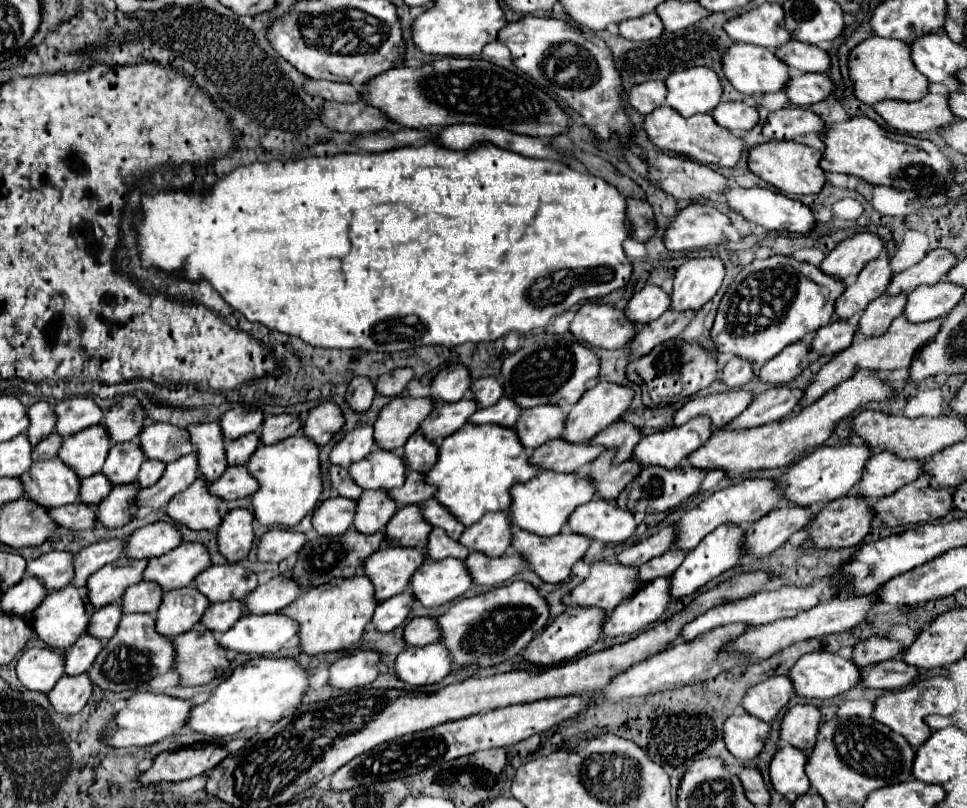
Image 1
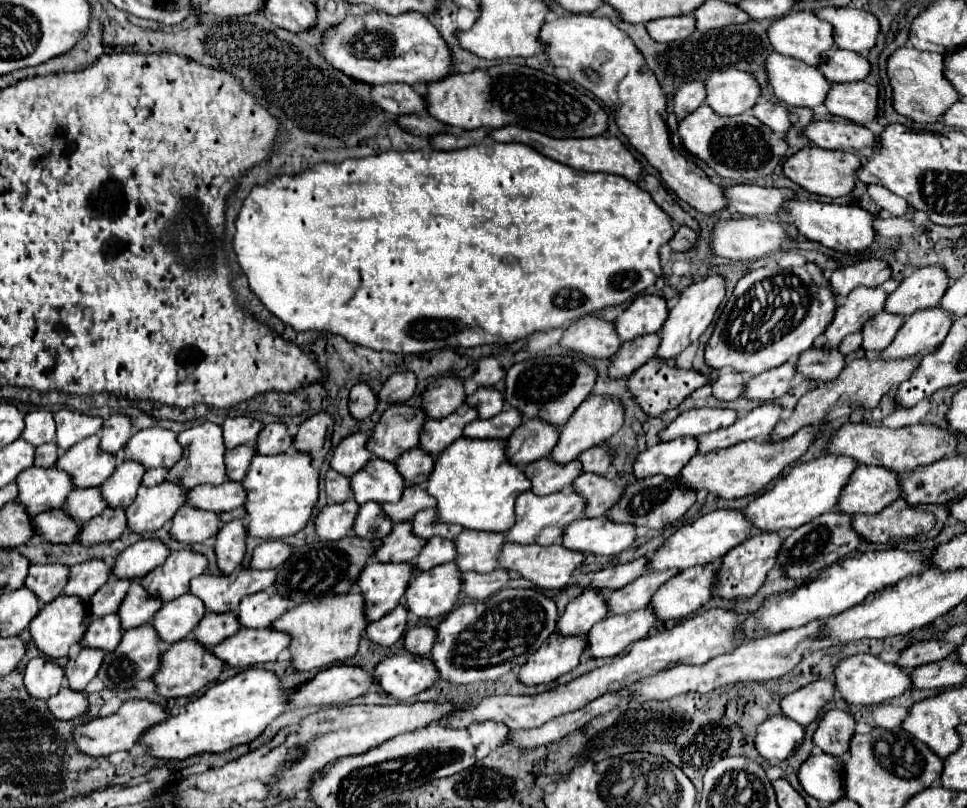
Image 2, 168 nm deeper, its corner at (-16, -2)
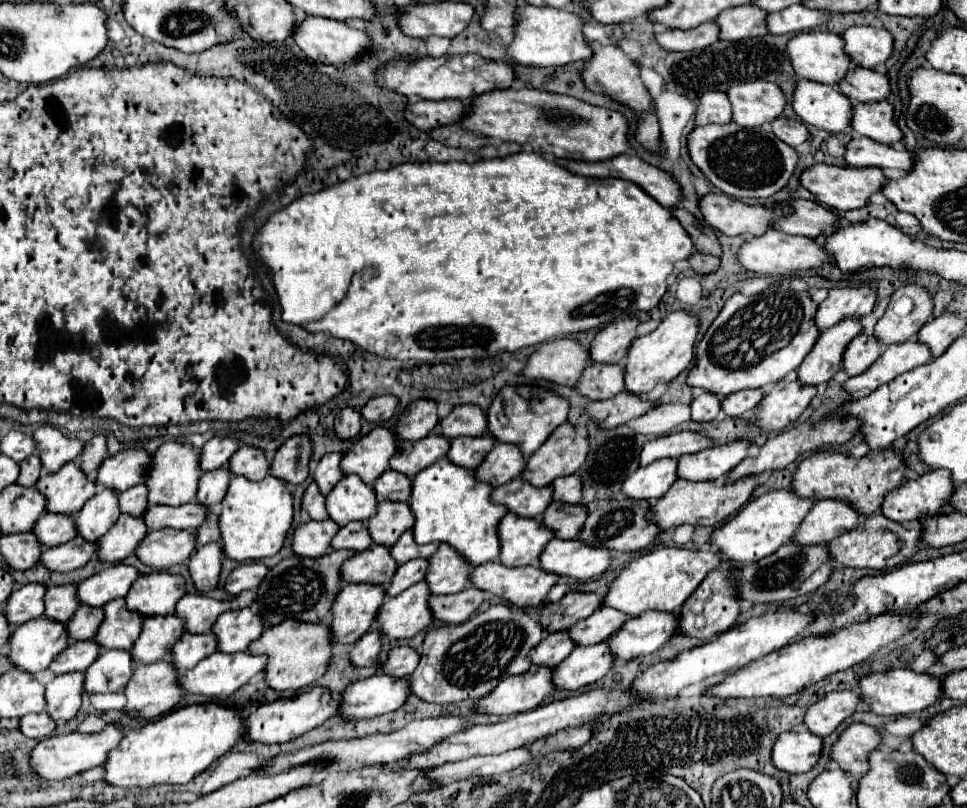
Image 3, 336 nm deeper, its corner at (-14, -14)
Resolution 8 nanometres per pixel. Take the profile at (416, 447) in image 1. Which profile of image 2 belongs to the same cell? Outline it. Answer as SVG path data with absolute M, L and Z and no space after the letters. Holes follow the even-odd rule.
M414 448L414 450L404 452L402 458L398 458L396 466L402 478L406 480L406 484L424 484L428 480L428 474L432 474L434 462L436 462L434 456L430 456L424 450Z

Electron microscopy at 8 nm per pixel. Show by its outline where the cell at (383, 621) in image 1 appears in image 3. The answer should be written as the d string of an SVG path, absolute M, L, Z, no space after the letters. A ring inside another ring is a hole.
M366 632L350 650L350 662L354 666L372 666L374 662L378 662L380 656L380 648L382 648L382 638L378 638L378 632Z

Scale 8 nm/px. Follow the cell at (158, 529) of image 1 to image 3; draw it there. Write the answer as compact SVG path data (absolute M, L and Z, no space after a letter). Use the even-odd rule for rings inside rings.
M114 564L106 570L82 580L78 584L76 596L82 606L102 608L106 602L114 598L124 598L130 584L138 578L136 568L126 564Z

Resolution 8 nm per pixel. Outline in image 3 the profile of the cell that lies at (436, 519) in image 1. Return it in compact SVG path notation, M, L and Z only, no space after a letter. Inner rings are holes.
M410 530L406 534L400 536L400 540L390 548L390 556L398 562L404 564L408 560L414 558L430 558L430 554L434 554L434 548L438 548L438 544L426 544L426 546L418 546L414 542L414 538L410 538Z

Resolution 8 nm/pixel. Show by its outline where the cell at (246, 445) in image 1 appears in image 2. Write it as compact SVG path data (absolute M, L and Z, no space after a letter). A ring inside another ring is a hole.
M238 446L226 452L226 478L242 482L252 458L256 456L256 446Z

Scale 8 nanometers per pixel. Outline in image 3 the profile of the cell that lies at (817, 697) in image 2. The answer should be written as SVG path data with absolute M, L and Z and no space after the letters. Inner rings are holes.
M842 690L842 692L830 692L822 700L818 700L810 710L806 712L804 724L810 732L818 736L832 734L846 718L850 718L856 712L856 706L862 702L858 692Z

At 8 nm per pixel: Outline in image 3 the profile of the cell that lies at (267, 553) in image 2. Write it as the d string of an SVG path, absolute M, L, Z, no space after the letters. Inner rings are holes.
M248 562L248 564L240 564L238 568L234 568L226 582L224 582L224 590L232 596L238 596L244 590L254 590L258 586L258 582L262 582L262 578L266 576L268 568L260 562Z

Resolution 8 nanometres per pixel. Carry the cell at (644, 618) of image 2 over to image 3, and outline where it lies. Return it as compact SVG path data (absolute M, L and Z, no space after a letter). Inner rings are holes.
M606 642L594 646L574 648L568 658L564 658L552 670L552 684L556 690L578 692L584 686L590 686L602 680L608 670L614 666L610 652L606 650Z

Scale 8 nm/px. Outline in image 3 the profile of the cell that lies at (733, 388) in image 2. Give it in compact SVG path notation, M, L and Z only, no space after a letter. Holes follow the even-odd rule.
M704 392L704 394L700 394L698 398L692 400L690 408L692 408L692 416L690 418L694 422L710 422L720 412L720 400L714 398L714 394Z

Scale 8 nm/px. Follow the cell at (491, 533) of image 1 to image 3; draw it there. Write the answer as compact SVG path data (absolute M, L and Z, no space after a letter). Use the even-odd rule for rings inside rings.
M438 546L428 558L428 572L424 576L430 594L456 594L470 582L470 568L462 566L462 558L450 550L450 546Z

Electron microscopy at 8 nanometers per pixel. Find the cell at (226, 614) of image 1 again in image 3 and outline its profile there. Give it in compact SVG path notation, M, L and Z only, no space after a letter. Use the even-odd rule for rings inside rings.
M184 634L172 648L172 664L178 672L194 668L202 658L214 654L214 638L210 634Z

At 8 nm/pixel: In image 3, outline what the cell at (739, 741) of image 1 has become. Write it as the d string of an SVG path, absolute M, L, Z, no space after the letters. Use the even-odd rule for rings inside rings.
M810 730L786 732L778 738L772 750L772 762L776 768L790 774L802 774L816 766L822 756L822 738Z

